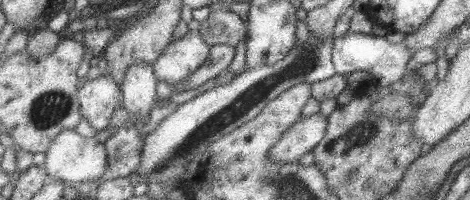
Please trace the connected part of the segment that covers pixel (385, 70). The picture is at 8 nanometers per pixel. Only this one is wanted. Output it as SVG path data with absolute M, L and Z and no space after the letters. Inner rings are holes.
M376 29L372 33L357 33L346 31L340 37L335 37L330 53L335 74L352 73L353 71L367 71L377 78L378 85L385 87L399 81L406 73L406 64L414 53L412 47L406 47L404 40L391 44L383 36L383 31Z

